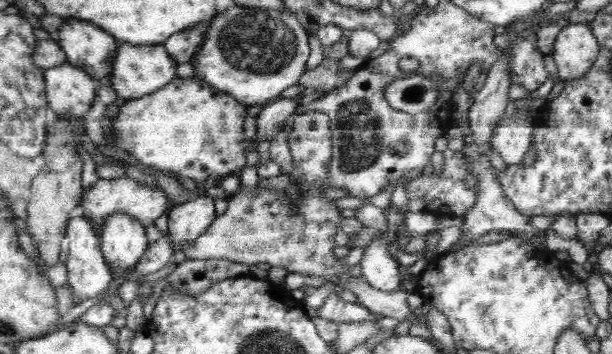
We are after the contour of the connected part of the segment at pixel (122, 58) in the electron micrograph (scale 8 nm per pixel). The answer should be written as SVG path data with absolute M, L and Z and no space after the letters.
M119 43L114 63L110 67L110 83L119 97L125 100L137 99L149 95L167 83L171 83L177 75L178 64L169 56L163 43L148 45L132 45Z

